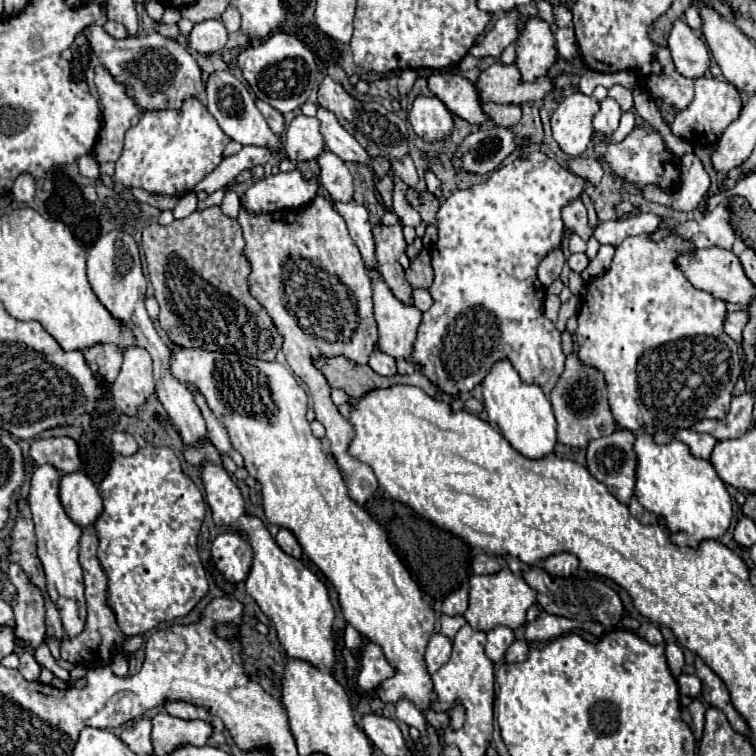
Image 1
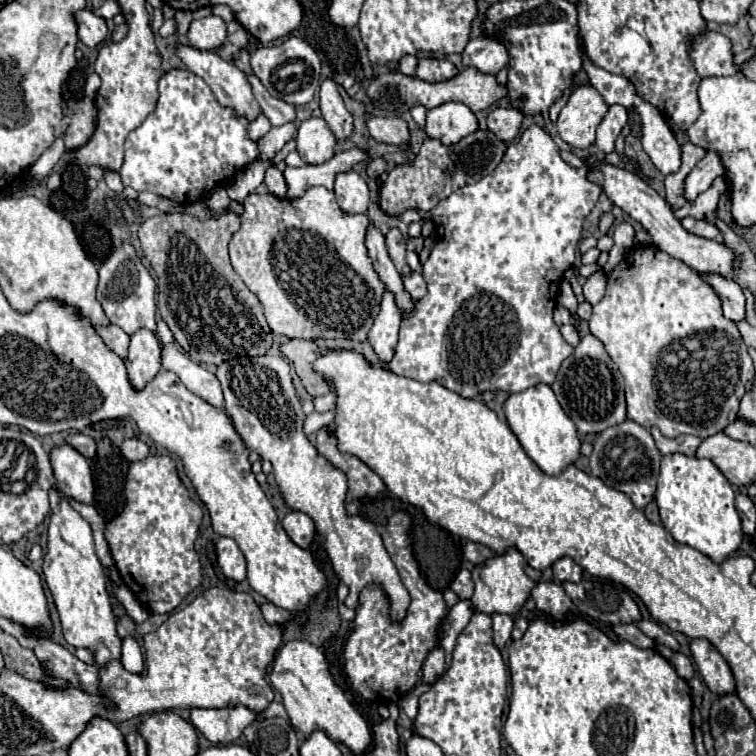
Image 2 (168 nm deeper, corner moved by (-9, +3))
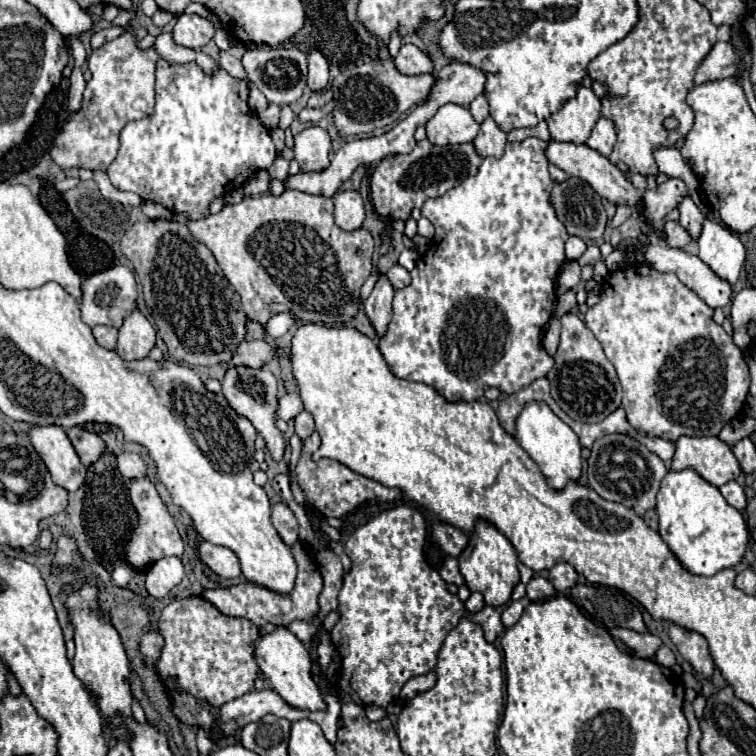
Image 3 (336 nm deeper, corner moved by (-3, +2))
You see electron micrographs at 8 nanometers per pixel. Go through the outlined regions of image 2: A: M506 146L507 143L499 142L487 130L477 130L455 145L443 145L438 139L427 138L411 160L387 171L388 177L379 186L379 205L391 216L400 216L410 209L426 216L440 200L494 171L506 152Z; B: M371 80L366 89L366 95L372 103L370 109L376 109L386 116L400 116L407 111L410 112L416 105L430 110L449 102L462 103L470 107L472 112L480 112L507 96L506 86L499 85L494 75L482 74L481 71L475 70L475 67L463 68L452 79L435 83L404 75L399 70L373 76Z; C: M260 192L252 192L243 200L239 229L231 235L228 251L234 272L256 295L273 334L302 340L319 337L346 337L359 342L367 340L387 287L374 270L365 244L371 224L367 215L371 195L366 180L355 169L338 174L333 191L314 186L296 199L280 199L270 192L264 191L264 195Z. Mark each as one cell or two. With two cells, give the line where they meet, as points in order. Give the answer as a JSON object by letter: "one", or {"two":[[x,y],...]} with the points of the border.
{"A":"one","B":"one","C":{"two":[[333,191],[337,205],[344,212],[366,214]]}}

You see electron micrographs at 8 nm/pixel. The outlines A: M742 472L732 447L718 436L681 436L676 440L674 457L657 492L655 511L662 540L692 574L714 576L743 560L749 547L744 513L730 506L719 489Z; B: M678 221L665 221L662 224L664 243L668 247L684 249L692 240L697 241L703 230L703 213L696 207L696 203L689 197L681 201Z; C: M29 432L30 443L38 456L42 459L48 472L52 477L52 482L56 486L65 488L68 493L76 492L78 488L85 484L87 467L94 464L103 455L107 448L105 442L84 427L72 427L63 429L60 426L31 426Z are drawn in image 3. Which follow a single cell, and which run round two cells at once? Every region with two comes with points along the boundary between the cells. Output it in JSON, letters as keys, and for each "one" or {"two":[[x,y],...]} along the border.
{"A":{"two":[[668,468],[678,470],[693,467],[718,489]]},"B":{"two":[[676,221],[687,230],[693,239]]},"C":{"two":[[65,429],[73,449],[86,467]]}}

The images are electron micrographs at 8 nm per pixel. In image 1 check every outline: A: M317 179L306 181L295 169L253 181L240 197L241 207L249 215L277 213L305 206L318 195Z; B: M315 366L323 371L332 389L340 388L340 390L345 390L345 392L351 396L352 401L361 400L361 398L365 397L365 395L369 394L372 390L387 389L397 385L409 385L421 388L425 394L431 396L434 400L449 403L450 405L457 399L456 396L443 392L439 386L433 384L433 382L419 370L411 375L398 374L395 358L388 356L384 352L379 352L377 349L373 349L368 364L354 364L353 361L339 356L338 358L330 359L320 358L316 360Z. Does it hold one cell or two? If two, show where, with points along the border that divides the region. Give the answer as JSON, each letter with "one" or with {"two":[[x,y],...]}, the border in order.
{"A":"one","B":{"two":[[367,365],[374,372],[382,376],[397,374]]}}

